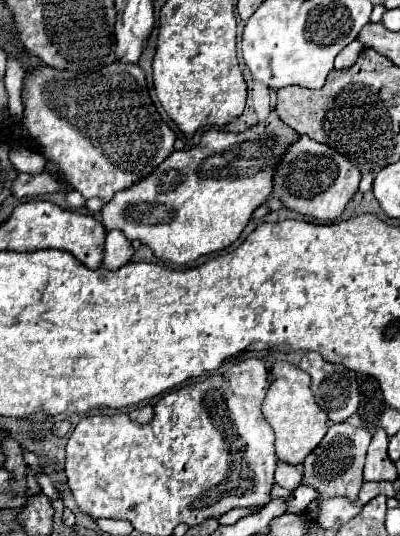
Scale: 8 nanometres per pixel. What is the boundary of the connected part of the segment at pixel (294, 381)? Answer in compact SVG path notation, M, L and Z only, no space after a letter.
M278 362L272 368L272 374L274 374L274 382L270 384L262 410L276 434L278 460L292 466L300 466L306 460L306 456L320 444L330 424L324 410L314 400L314 394L310 390L310 378L308 374L304 374L304 370L290 366L288 362Z

